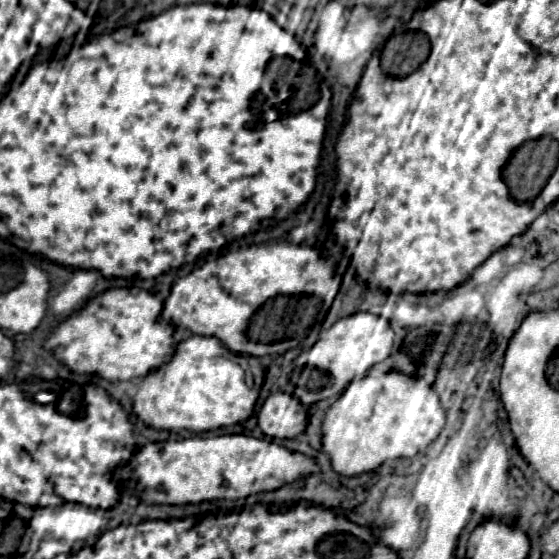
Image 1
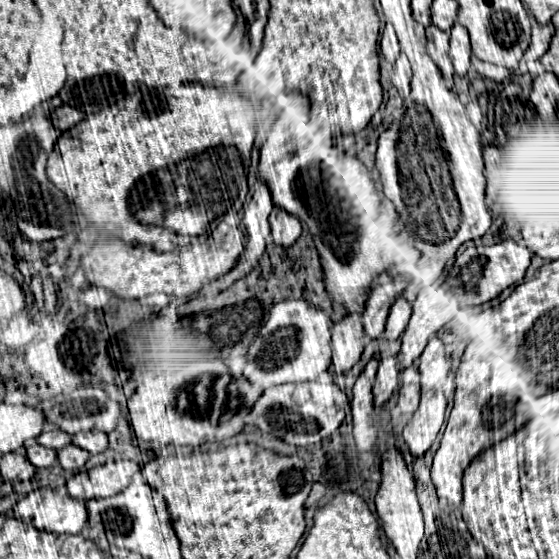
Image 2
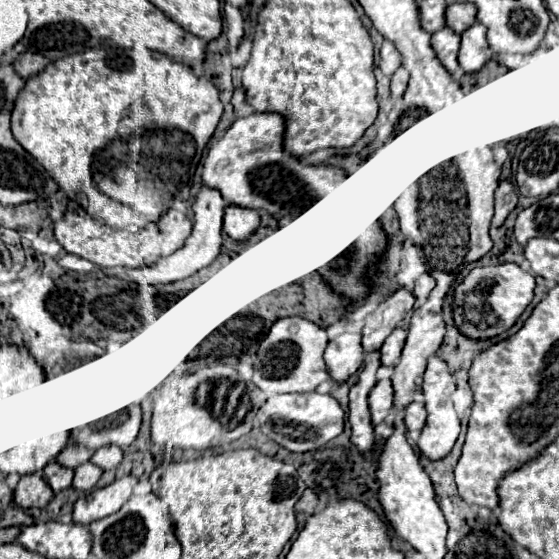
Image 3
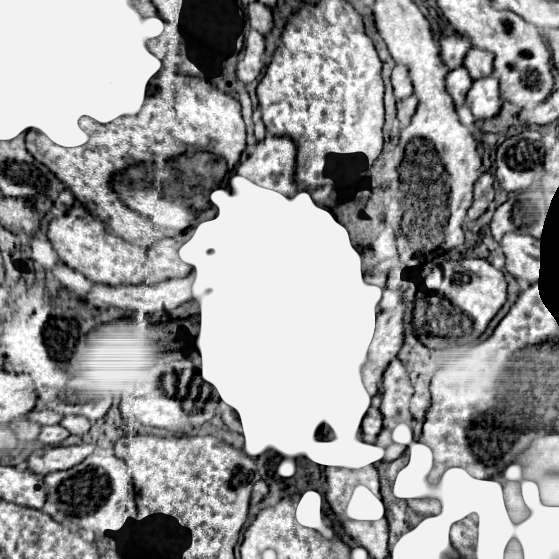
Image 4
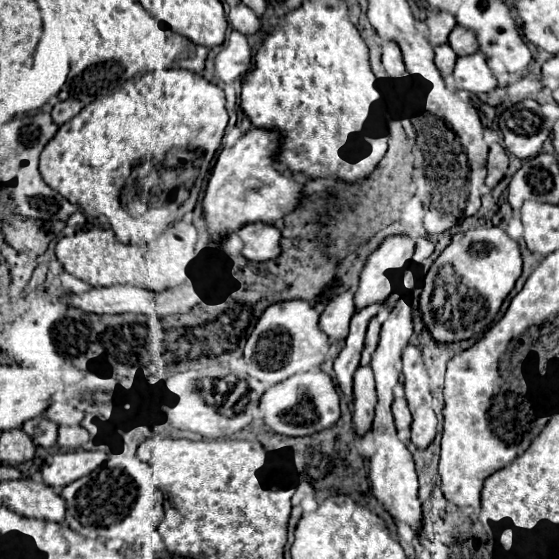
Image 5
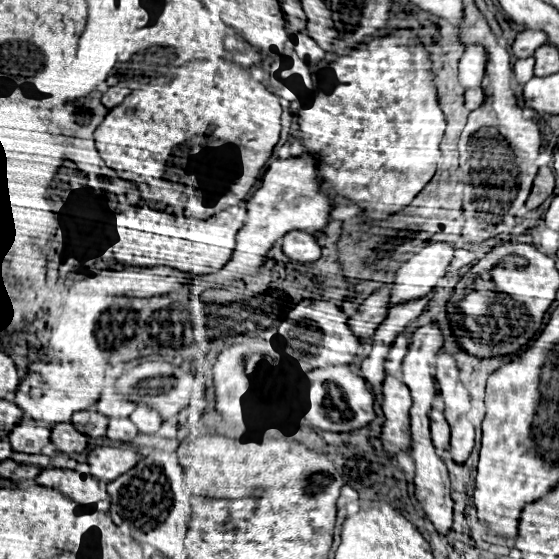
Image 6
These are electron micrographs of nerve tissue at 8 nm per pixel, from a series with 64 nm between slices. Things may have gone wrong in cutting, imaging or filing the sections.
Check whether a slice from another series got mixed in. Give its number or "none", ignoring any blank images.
1

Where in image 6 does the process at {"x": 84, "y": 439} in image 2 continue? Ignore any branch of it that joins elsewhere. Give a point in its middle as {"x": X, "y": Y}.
{"x": 144, "y": 420}

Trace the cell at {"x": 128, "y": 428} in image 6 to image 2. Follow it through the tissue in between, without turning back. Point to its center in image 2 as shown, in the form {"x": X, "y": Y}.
{"x": 71, "y": 458}

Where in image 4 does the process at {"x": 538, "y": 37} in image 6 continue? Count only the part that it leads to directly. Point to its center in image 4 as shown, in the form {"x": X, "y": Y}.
{"x": 454, "y": 48}

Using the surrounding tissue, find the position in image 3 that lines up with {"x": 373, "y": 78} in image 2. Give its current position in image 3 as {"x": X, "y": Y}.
{"x": 362, "y": 98}

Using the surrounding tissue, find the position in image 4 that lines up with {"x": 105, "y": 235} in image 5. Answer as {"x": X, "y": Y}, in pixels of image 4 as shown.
{"x": 102, "y": 221}

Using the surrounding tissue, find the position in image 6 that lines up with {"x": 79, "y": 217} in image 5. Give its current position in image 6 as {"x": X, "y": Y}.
{"x": 130, "y": 196}

